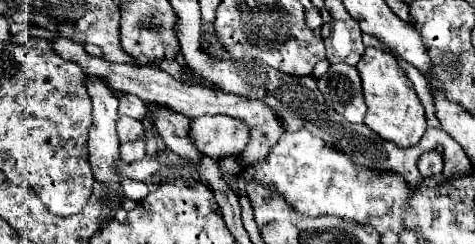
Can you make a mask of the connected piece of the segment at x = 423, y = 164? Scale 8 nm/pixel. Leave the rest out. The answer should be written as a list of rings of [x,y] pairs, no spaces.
[[[428,151],[428,153],[422,153],[422,157],[418,159],[418,169],[424,177],[430,177],[430,175],[438,175],[442,173],[442,155],[438,151]]]

